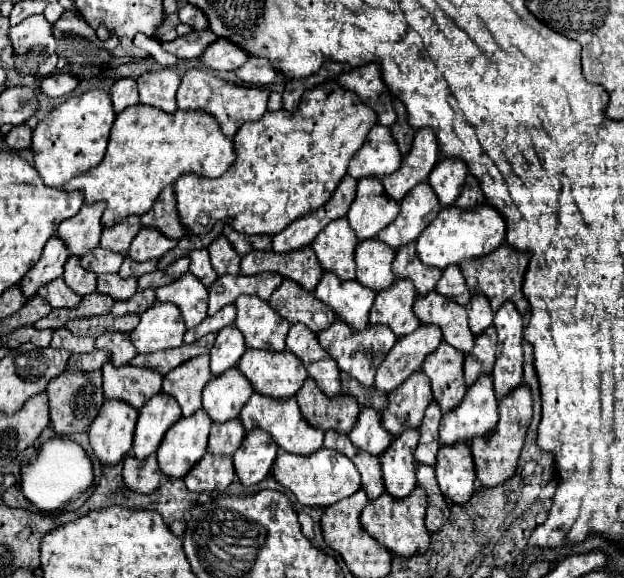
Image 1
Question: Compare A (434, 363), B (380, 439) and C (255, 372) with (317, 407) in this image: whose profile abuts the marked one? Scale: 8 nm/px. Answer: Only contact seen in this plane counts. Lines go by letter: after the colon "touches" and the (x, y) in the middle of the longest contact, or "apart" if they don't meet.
A: apart
B: touches (356, 421)
C: touches (301, 386)

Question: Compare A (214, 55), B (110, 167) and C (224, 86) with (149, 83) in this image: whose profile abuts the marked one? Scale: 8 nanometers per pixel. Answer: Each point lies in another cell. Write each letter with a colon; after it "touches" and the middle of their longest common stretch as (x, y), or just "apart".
A: apart
B: touches (158, 108)
C: touches (176, 90)

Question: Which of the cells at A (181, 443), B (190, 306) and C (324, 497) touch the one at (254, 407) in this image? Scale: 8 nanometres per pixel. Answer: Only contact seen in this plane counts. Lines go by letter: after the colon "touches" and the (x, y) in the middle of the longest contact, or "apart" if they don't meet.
A: apart
B: apart
C: touches (301, 454)

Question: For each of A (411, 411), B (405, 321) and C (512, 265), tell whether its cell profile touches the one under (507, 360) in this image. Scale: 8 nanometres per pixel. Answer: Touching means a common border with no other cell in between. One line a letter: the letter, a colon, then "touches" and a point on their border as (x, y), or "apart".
A: apart
B: apart
C: touches (514, 306)

